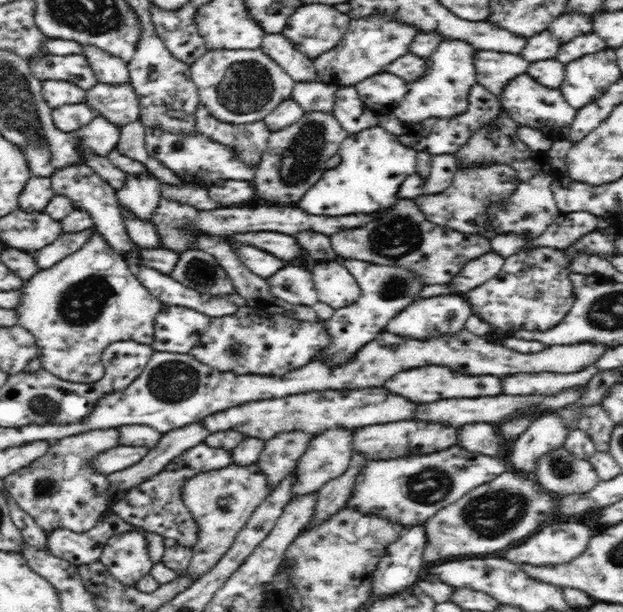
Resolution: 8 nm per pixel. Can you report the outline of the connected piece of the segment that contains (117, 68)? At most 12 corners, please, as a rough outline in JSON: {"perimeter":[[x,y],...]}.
{"perimeter":[[93,45],[80,47],[97,82],[131,82],[128,65]]}

